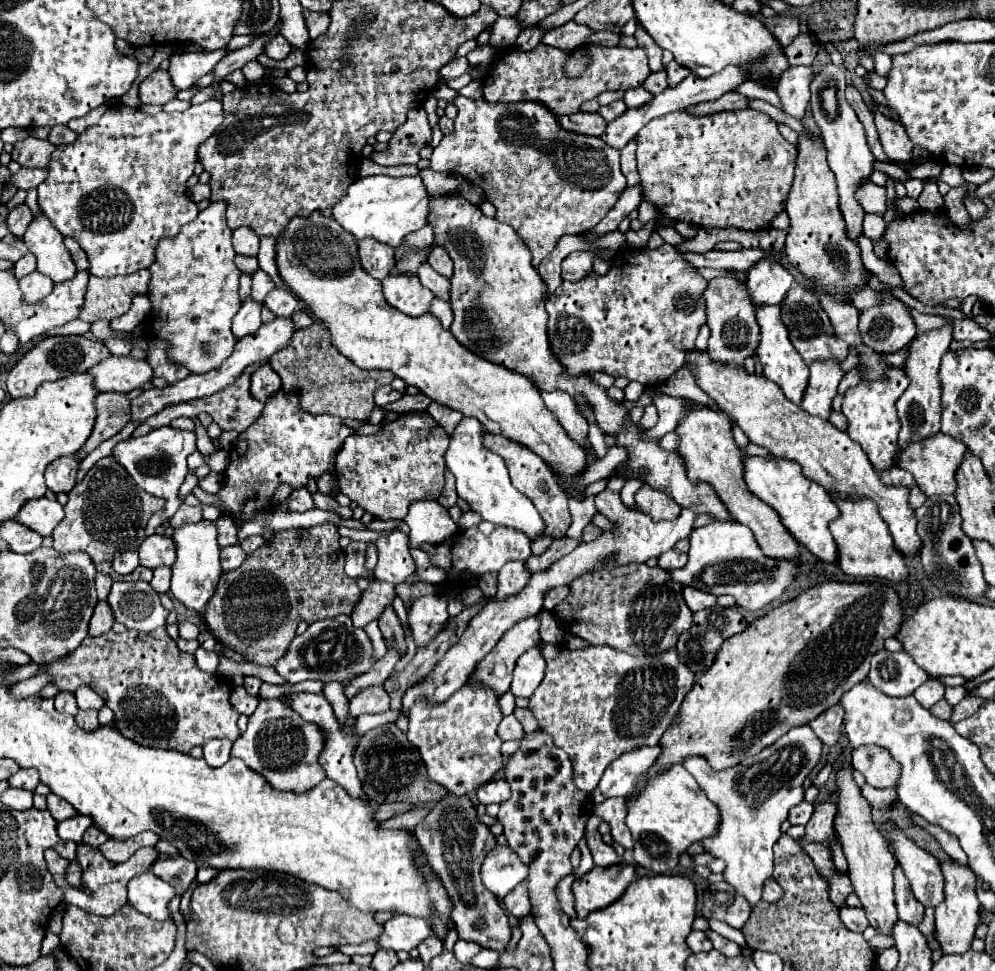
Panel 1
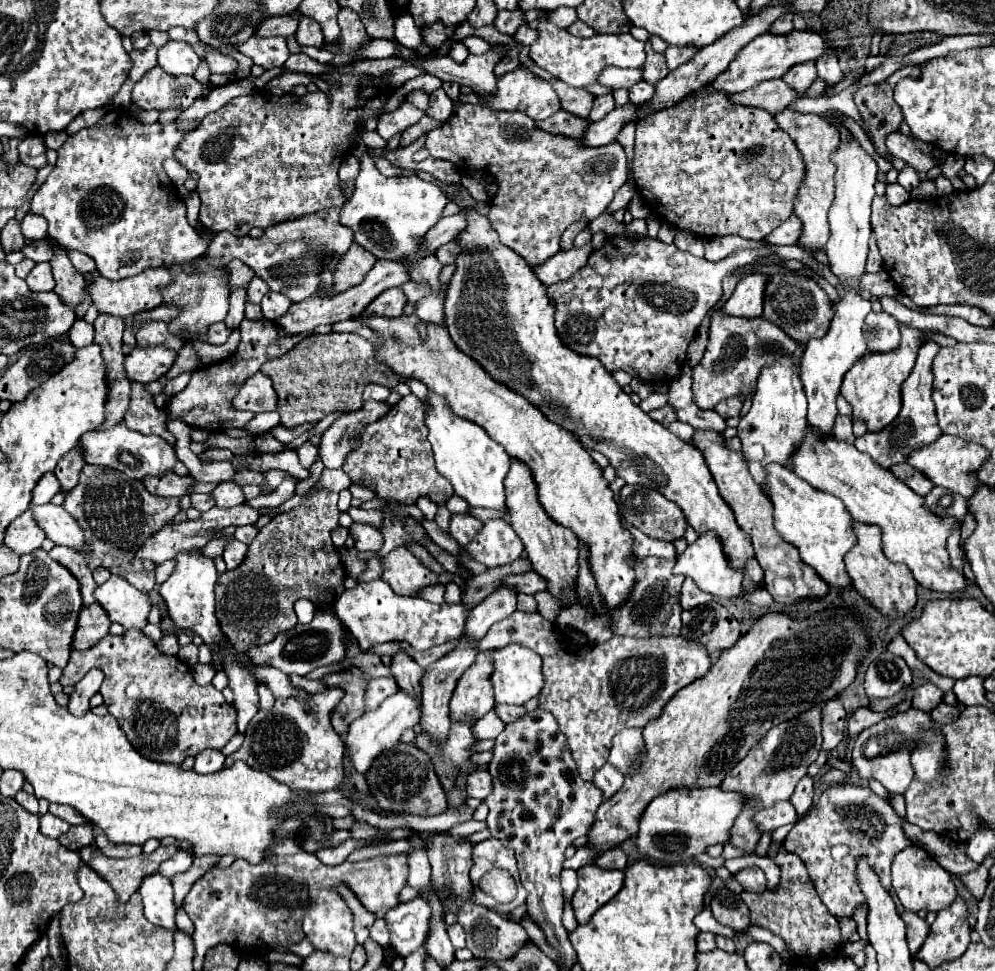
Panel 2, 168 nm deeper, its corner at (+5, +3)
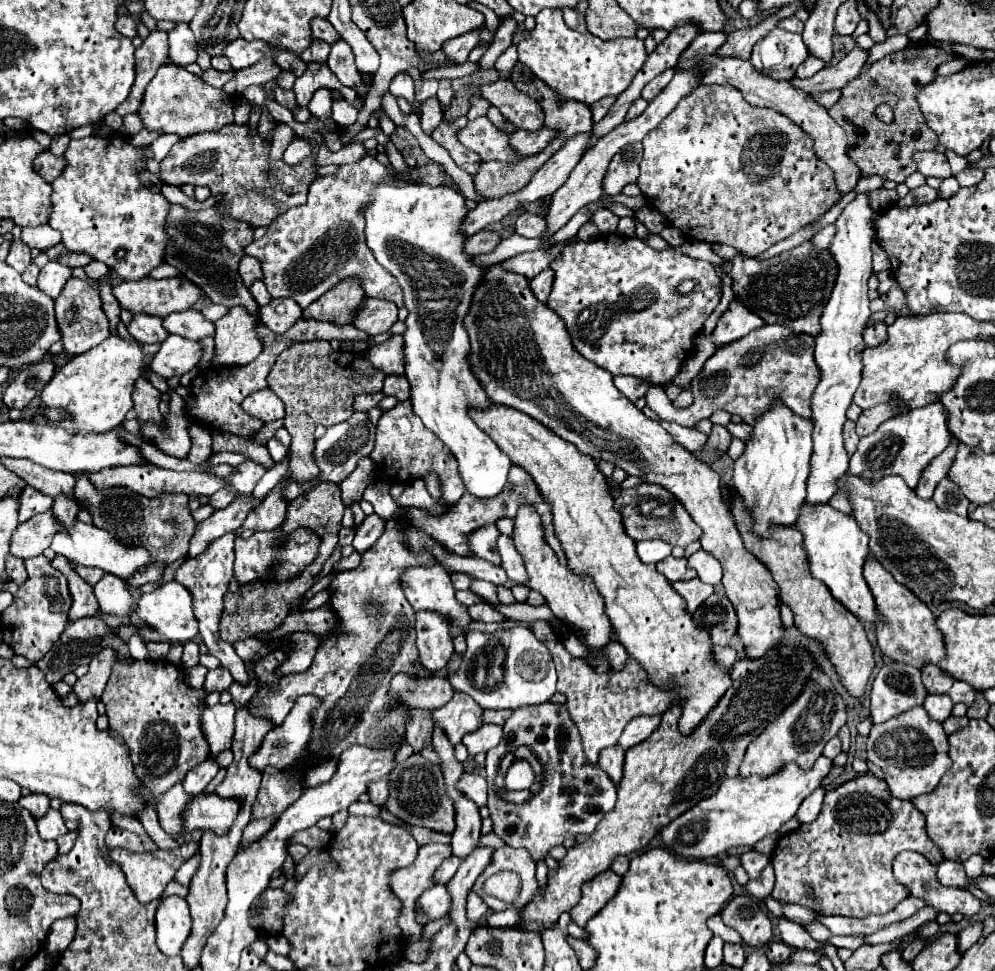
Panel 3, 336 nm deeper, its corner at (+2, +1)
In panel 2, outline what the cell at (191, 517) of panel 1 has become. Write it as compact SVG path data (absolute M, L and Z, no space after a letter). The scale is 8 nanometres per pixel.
M193 493L191 495L191 505L199 511L209 511L211 507L215 507L215 499L213 495L205 495L205 493Z

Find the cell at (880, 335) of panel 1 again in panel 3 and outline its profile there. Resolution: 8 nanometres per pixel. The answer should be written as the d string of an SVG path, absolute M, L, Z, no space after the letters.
M878 321L864 329L864 341L868 347L882 345L886 339L888 339L888 325L884 321Z

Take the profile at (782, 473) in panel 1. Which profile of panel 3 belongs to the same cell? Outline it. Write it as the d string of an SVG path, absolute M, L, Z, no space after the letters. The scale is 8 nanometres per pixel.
M804 501L804 507L800 507L800 519L796 519L794 527L804 535L804 551L808 555L812 575L820 579L850 613L862 621L874 623L878 617L874 597L862 577L862 565L870 553L868 535L860 529L856 519L840 513L830 503L812 505Z

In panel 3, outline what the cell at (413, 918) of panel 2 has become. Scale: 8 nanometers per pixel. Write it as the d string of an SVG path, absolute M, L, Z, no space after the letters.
M434 885L432 889L424 891L420 901L416 901L416 909L424 905L424 913L428 913L428 921L436 921L446 915L450 909L450 895L444 885Z

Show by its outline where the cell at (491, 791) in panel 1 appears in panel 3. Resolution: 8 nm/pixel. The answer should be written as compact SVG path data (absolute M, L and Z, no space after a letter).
M464 773L464 777L460 779L460 789L462 793L474 801L478 807L486 805L486 779L478 773Z

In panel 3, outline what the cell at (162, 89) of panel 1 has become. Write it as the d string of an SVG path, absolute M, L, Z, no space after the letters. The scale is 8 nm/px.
M162 65L154 79L148 83L138 115L142 117L146 129L160 129L164 133L178 133L182 139L200 131L220 129L234 121L234 97L226 95L222 89L216 89L204 83L198 75L188 73L176 65Z

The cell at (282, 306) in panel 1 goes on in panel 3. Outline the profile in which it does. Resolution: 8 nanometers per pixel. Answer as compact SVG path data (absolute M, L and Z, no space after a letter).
M272 299L268 305L260 307L260 317L274 333L286 333L302 317L302 309L292 299Z

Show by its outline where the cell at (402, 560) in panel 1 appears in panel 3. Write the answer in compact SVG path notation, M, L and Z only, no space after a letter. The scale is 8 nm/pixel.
M408 567L402 573L402 591L414 611L430 609L450 617L454 629L452 637L456 637L472 619L464 605L456 601L456 593L450 581L450 575L444 567Z

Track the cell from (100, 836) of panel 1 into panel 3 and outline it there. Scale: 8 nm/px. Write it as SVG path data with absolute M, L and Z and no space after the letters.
M68 831L66 835L58 837L56 841L58 841L58 851L60 853L70 853L70 849L72 849L72 845L76 841L76 831Z

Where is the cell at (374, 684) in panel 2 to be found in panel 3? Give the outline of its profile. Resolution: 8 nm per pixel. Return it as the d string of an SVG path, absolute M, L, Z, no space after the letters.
M398 673L392 679L392 687L388 693L392 699L404 701L404 705L434 711L452 699L454 689L448 679L440 675L416 679L408 677L408 673Z

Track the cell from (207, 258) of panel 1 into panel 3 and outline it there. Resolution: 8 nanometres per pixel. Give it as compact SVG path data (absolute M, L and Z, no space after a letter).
M208 303L206 307L202 307L202 315L208 319L208 321L218 321L220 317L224 317L228 313L228 309L224 309L224 305L214 305L214 303Z

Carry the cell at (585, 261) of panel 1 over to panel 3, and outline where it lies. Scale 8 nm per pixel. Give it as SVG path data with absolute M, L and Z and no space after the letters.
M548 267L548 269L540 271L538 277L534 277L534 279L530 281L530 289L532 289L532 293L538 297L538 301L546 303L546 299L548 299L548 295L550 295L550 289L552 289L552 269Z

